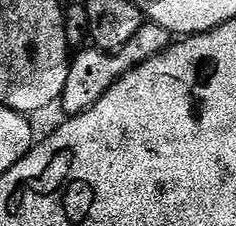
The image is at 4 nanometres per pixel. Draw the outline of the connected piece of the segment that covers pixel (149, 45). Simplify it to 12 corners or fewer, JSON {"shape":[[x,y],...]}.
{"shape":[[142,22],[121,51],[92,45],[69,60],[59,107],[87,113],[131,69],[170,45]]}

